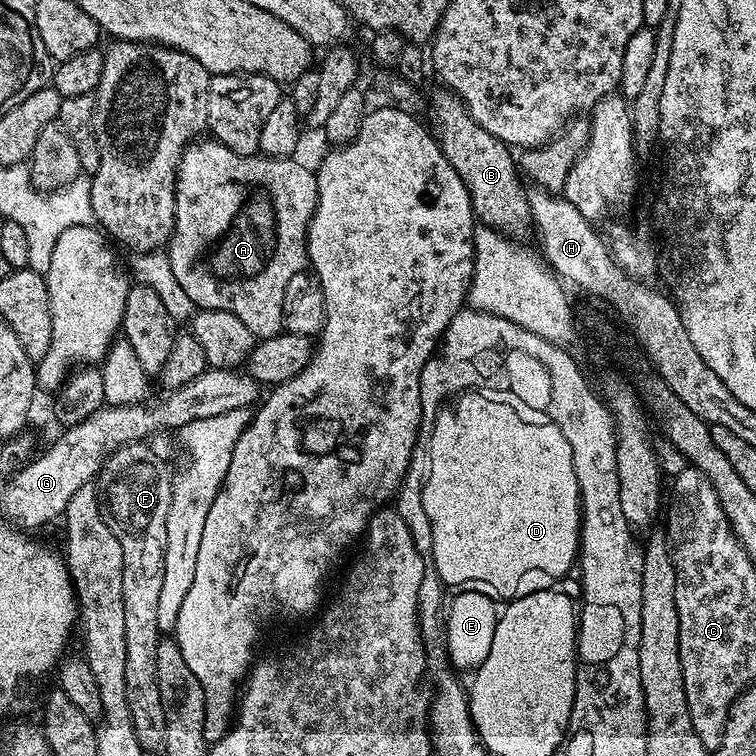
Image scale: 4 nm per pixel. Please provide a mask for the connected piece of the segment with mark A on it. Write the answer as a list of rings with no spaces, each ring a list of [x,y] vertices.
[[[200,138],[184,149],[184,153],[180,155],[180,166],[176,169],[174,230],[166,245],[170,270],[174,272],[179,285],[186,290],[187,297],[197,309],[226,310],[226,314],[234,314],[234,318],[239,318],[257,338],[278,336],[284,331],[282,298],[286,294],[286,282],[290,282],[290,278],[294,278],[294,274],[305,271],[308,264],[308,227],[316,212],[318,186],[315,171],[311,167],[308,169],[306,165],[299,164],[298,161],[299,159],[296,158],[282,156],[234,154],[234,150],[230,150],[225,144],[218,143],[215,138]]]

